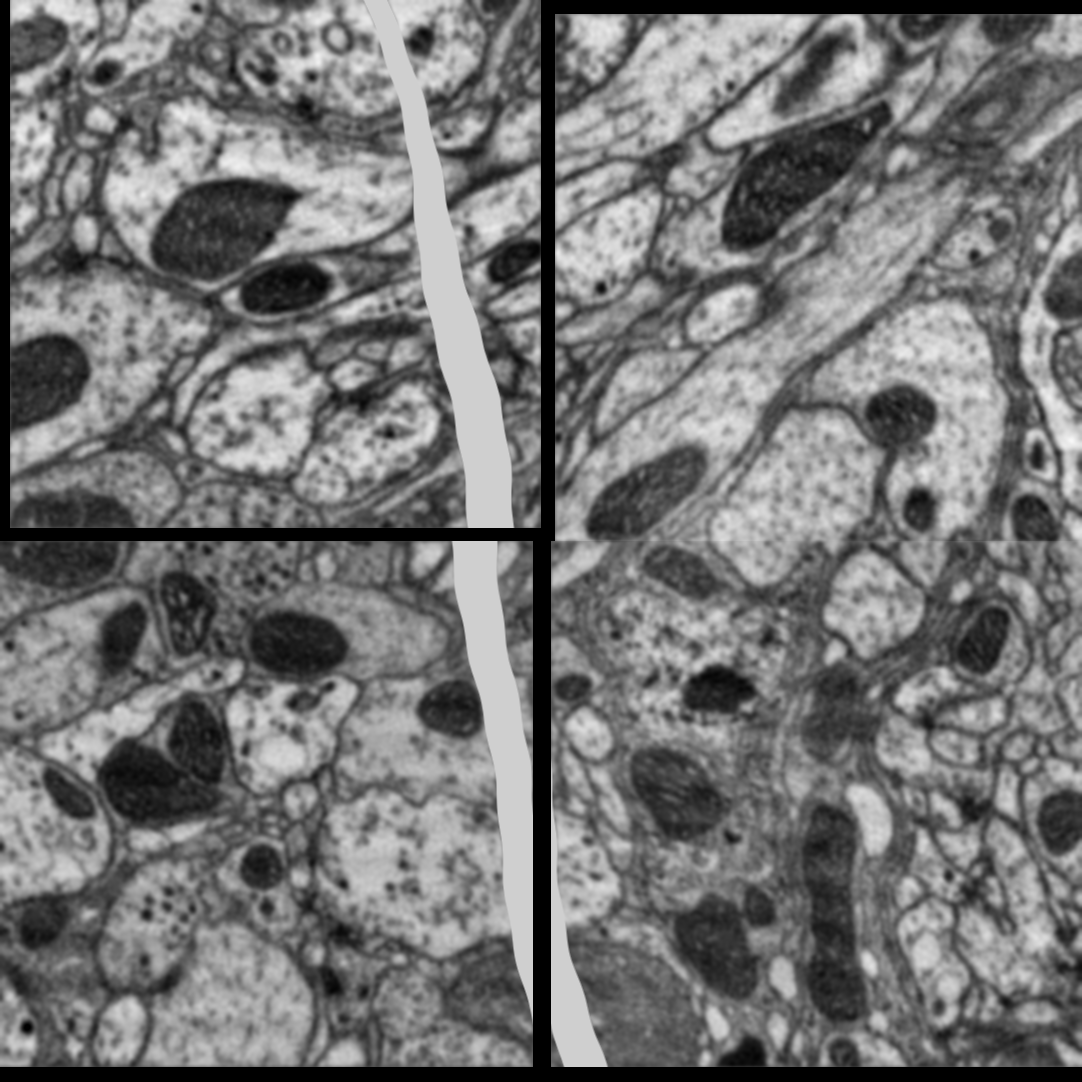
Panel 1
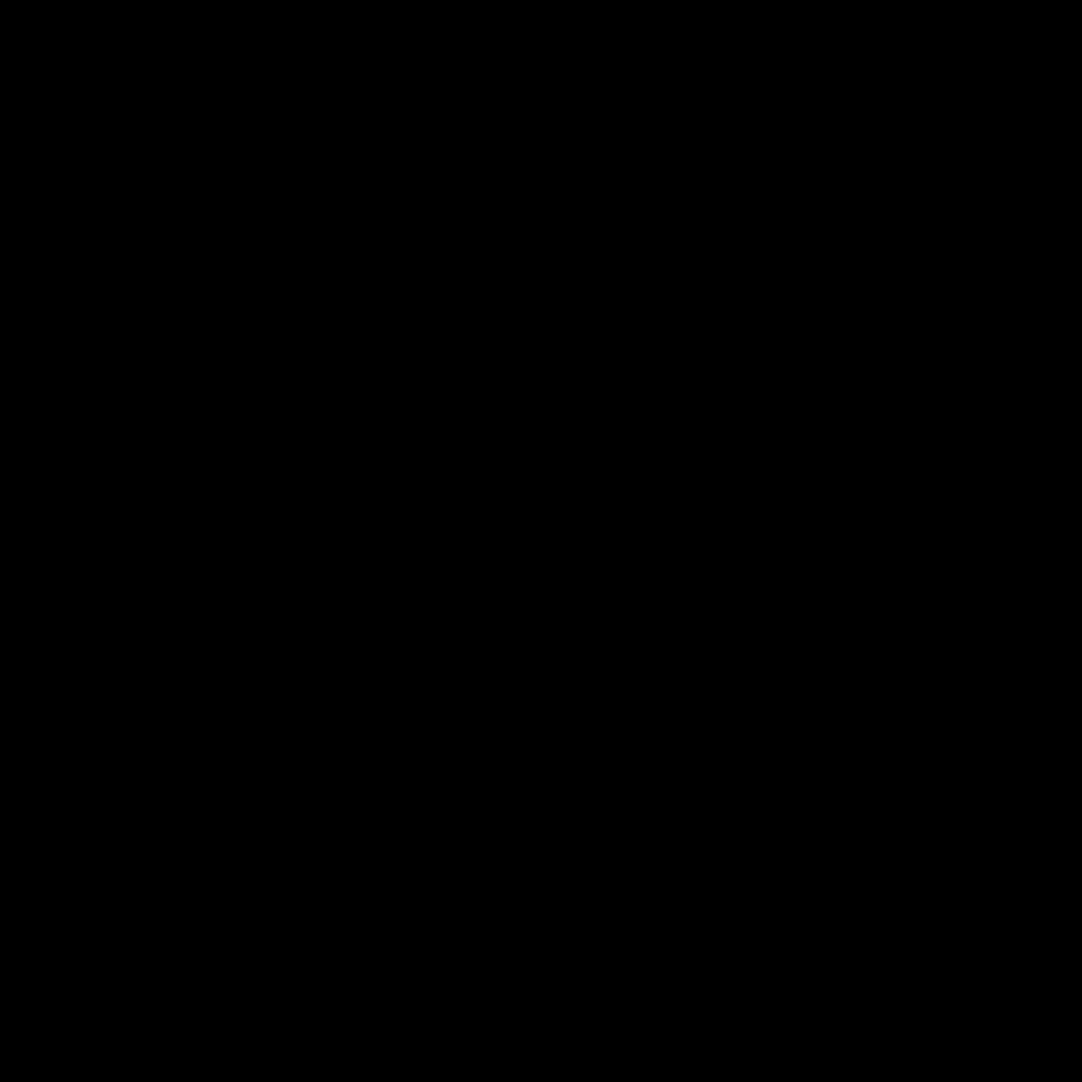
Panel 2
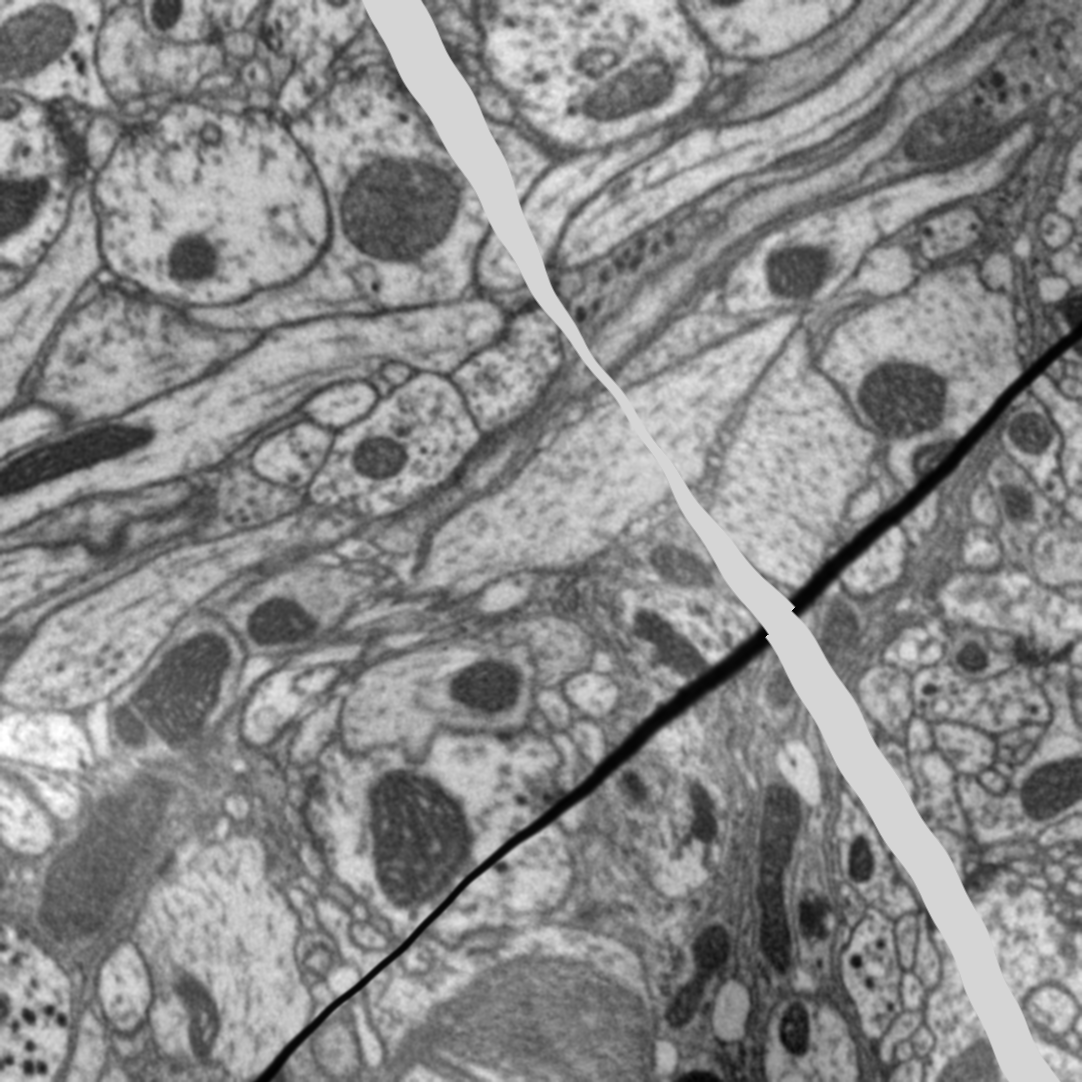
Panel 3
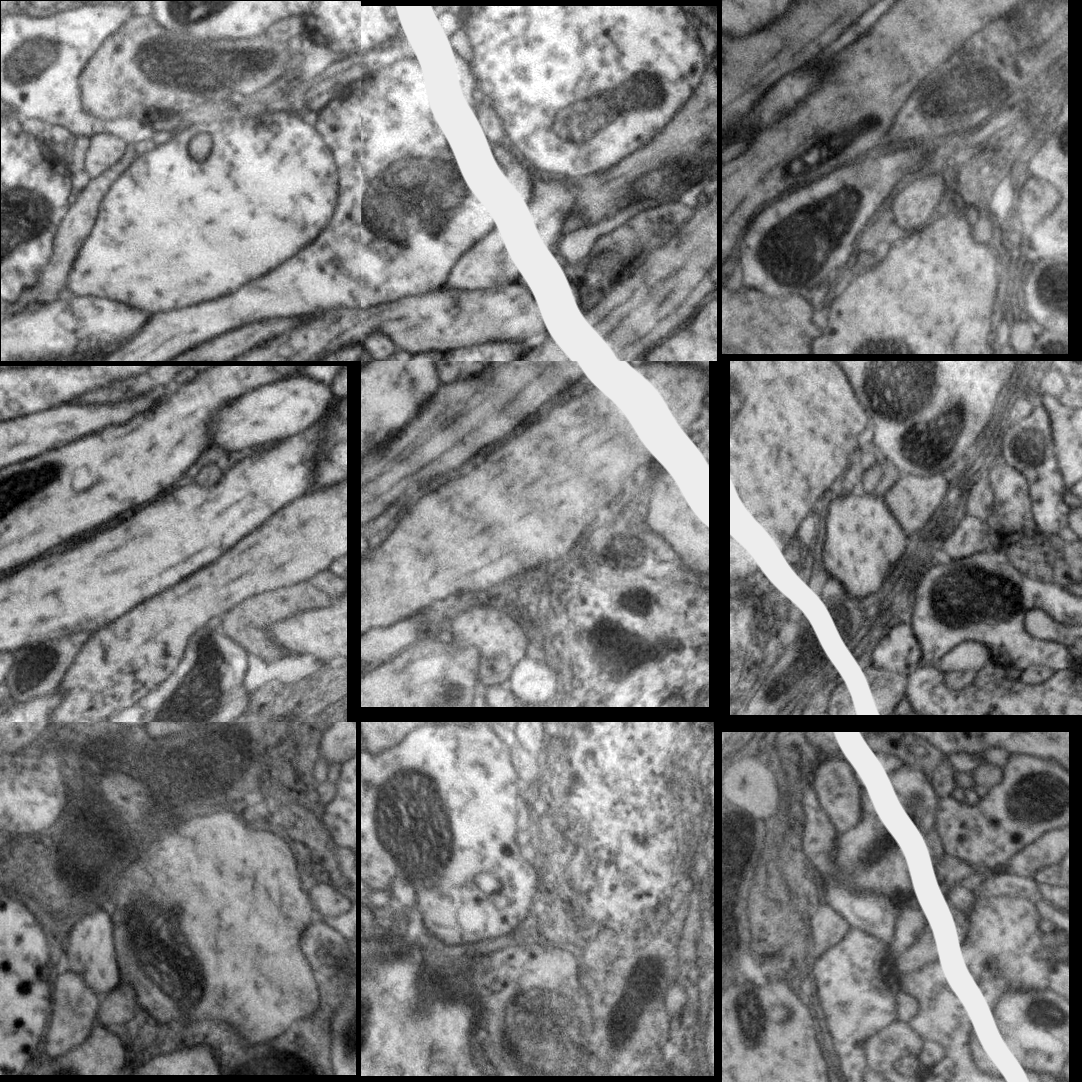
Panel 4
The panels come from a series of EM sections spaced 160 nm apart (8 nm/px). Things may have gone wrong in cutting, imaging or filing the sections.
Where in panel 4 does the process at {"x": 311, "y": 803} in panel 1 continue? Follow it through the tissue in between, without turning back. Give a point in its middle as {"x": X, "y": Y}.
{"x": 345, "y": 738}

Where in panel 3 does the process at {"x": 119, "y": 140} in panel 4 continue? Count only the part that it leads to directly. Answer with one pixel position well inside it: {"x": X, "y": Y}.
{"x": 100, "y": 140}

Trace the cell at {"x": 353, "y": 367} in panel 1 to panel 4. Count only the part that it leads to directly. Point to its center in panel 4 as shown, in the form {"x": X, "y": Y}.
{"x": 274, "y": 412}

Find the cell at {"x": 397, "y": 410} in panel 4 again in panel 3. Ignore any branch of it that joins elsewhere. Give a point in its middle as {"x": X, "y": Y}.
{"x": 387, "y": 464}

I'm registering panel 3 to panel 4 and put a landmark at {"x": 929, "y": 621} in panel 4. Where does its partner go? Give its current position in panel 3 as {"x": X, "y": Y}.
{"x": 943, "y": 609}

